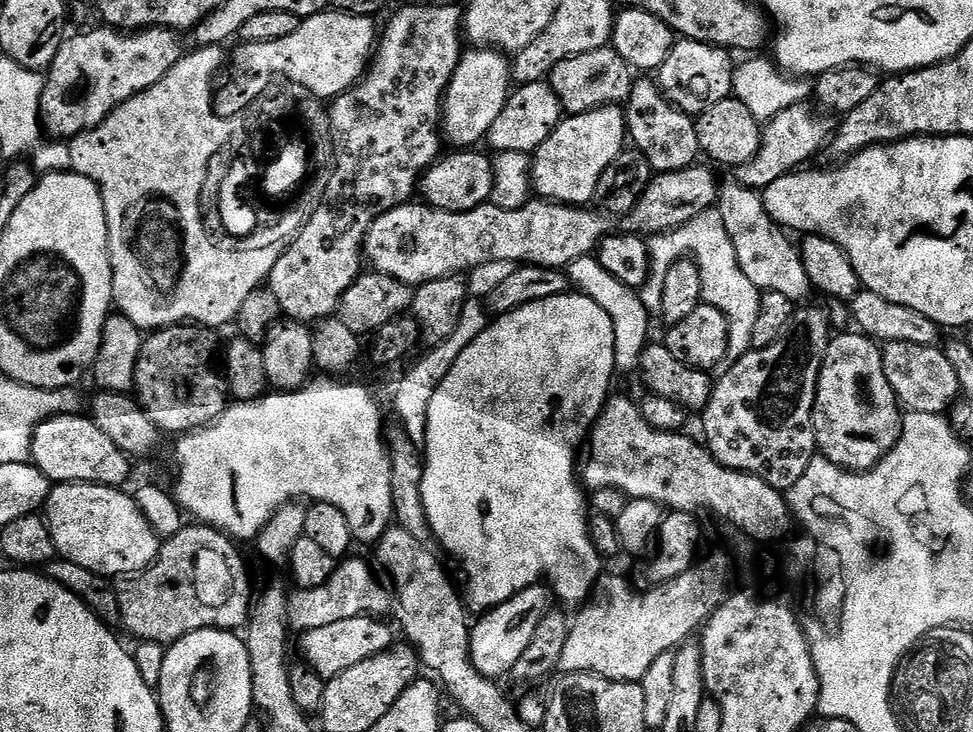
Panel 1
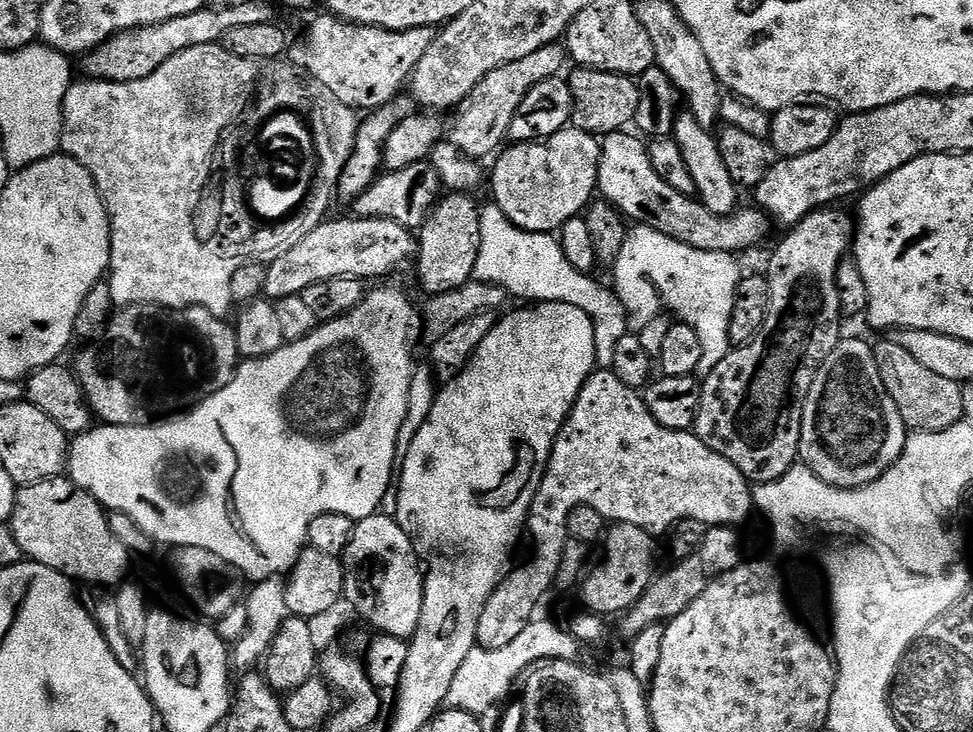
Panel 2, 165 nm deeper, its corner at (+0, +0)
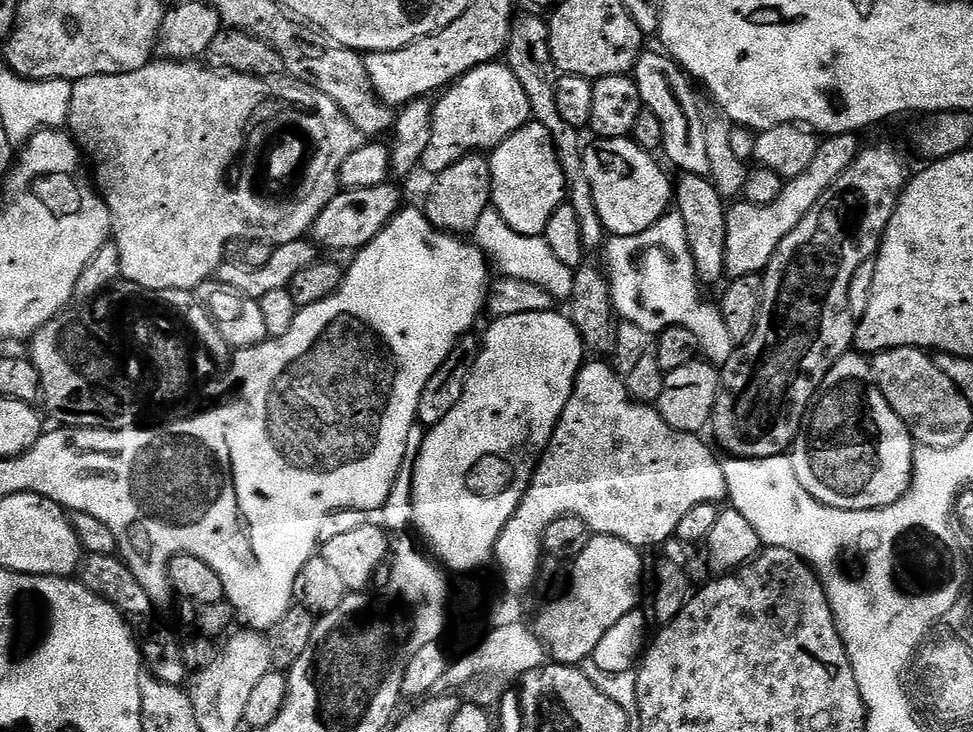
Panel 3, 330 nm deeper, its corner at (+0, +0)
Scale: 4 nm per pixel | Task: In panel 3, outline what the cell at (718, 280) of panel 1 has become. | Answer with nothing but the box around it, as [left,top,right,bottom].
[606,210,734,366]

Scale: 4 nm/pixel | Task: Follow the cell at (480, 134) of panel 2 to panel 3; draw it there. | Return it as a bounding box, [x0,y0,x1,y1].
[420,62,532,174]

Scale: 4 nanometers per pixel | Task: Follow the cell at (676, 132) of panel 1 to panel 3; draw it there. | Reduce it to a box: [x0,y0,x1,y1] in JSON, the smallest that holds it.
[674,172,728,286]

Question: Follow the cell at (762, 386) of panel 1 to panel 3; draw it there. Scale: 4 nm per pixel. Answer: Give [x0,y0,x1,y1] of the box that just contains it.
[710,144,910,460]

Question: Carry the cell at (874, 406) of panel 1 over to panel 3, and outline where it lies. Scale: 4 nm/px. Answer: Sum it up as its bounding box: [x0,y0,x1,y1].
[790,354,914,510]

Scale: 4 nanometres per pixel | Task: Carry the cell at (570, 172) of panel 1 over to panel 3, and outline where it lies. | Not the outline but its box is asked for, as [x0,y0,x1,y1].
[488,122,568,236]

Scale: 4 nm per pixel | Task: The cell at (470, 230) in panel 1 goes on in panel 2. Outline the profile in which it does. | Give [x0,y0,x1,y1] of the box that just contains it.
[263,218,418,302]

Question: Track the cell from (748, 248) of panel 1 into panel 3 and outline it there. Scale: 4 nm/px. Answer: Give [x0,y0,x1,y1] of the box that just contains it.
[634,51,710,177]

